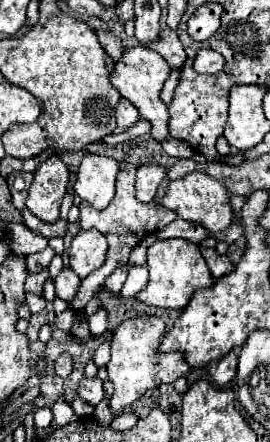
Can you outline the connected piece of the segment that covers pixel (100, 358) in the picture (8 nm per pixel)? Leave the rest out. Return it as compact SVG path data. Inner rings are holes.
M111 332L110 337L95 351L95 355L93 355L93 361L95 361L95 365L99 367L99 369L103 369L110 360L110 343L113 338L114 333Z

